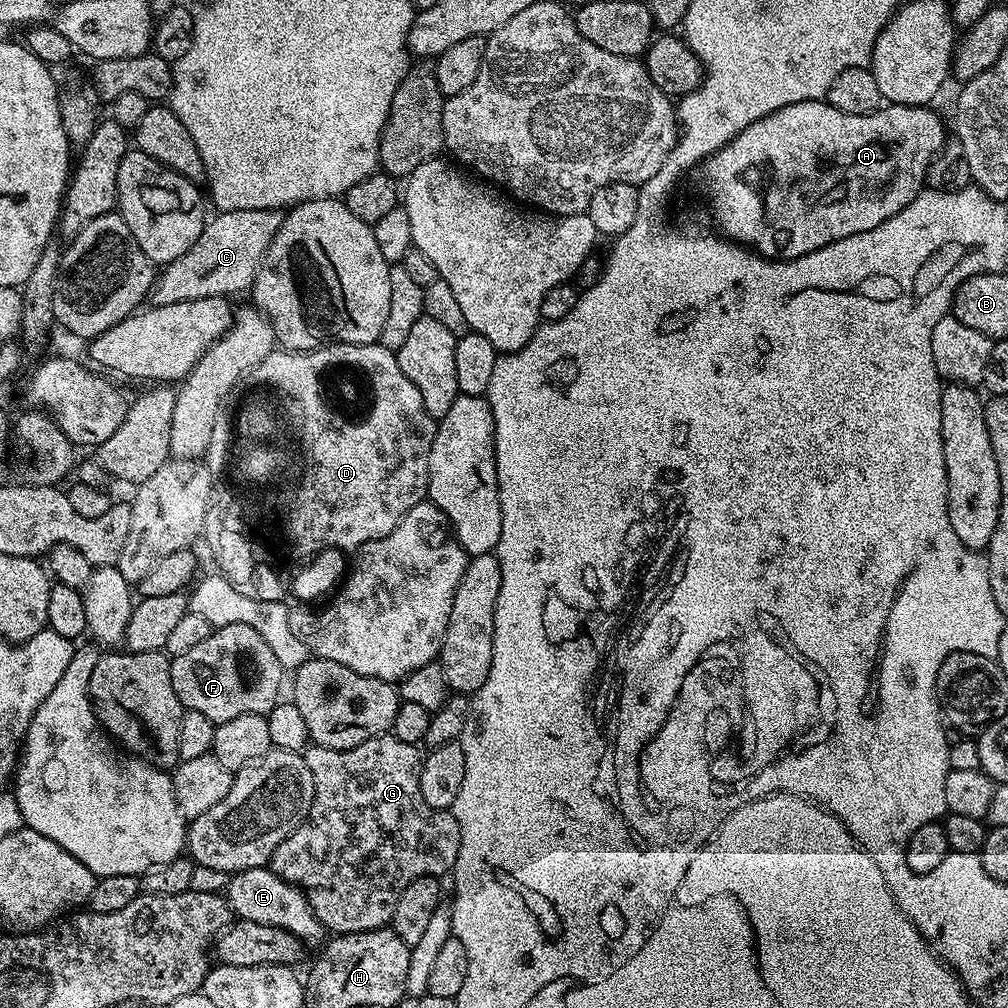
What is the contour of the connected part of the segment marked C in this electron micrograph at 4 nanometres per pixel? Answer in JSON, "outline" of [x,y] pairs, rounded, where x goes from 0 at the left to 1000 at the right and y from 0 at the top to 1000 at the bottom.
{"outline":[[[265,206],[264,208],[228,208],[215,209],[214,215],[207,217],[202,223],[200,232],[196,232],[196,240],[181,252],[181,256],[173,256],[173,260],[162,263],[151,283],[149,298],[152,303],[172,302],[173,300],[192,300],[196,296],[212,296],[220,294],[230,296],[233,290],[245,291],[254,278],[260,256],[272,236],[276,232],[276,224],[282,219],[282,210]]]}

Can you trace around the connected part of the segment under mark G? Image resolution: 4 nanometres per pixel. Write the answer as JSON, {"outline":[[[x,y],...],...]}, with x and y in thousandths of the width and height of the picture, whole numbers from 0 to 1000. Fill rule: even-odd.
{"outline":[[[372,730],[359,740],[343,744],[307,740],[300,749],[308,768],[312,768],[312,796],[306,813],[288,831],[272,843],[268,860],[276,871],[298,881],[304,887],[312,907],[329,927],[366,925],[386,920],[391,911],[391,899],[399,891],[399,883],[411,871],[447,866],[454,851],[456,816],[447,805],[423,800],[417,779],[418,743],[399,736],[393,730]]]}

